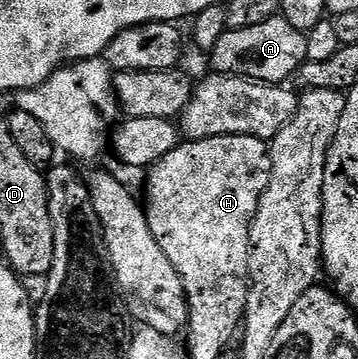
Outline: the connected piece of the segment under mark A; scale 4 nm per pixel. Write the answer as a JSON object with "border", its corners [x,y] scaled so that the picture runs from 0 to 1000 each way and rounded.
{"border":[[[768,47],[726,70],[704,70],[704,81],[637,81],[584,142],[581,164],[606,206],[662,209],[715,231],[788,237],[818,223],[827,192],[838,192],[838,181],[855,173],[858,148],[852,95],[816,81],[816,70],[804,70],[804,58],[785,47]]]}

